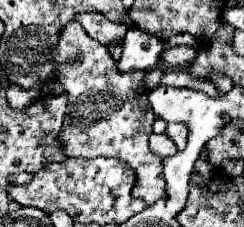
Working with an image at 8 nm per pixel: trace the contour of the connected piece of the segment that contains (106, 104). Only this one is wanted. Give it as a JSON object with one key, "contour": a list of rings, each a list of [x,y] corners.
{"contour":[[[70,22],[66,30],[62,30],[54,60],[58,62],[58,82],[66,88],[70,102],[58,136],[62,152],[76,158],[114,156],[132,166],[136,174],[136,198],[142,198],[148,206],[166,198],[160,156],[148,148],[148,136],[152,134],[152,122],[156,116],[148,102],[148,90],[142,86],[144,72],[118,72],[108,48],[90,38],[80,22]]]}

